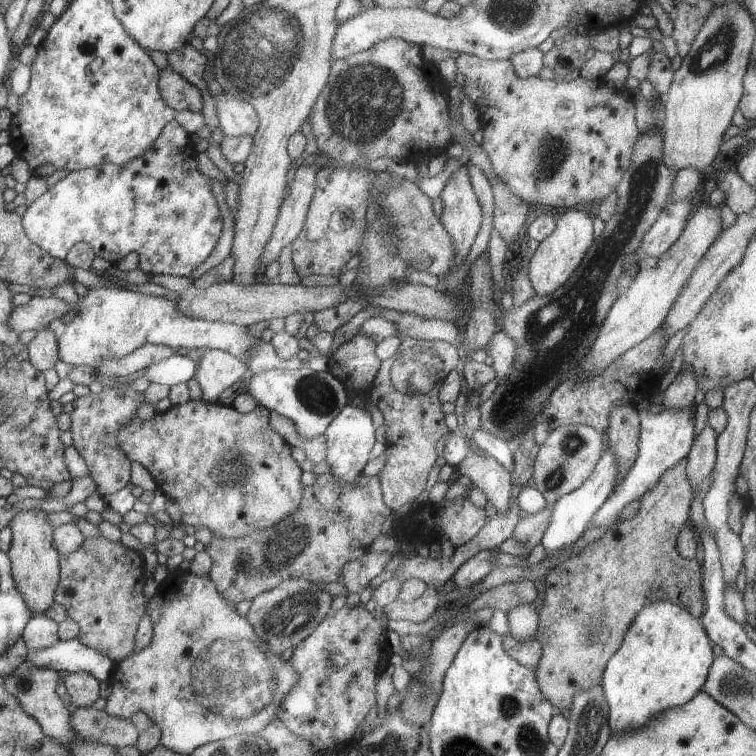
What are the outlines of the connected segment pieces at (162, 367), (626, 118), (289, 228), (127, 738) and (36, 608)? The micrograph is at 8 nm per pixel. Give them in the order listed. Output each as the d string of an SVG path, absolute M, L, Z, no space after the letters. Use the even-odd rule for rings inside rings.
M174 355L160 362L152 362L146 369L143 381L146 384L162 384L172 387L179 383L188 383L196 374L198 361L188 355Z
M460 53L455 60L464 74L463 96L470 98L479 111L479 124L484 130L481 147L488 155L493 173L530 206L548 204L554 208L572 208L582 202L603 200L616 191L618 182L632 160L634 144L639 140L638 118L629 90L612 92L602 79L576 80L521 78L510 60L486 60Z
M316 163L302 164L294 174L294 181L290 186L287 199L284 199L282 211L275 224L274 234L268 240L263 252L263 264L266 268L271 262L278 261L283 248L291 244L302 232L313 194L317 172L320 168Z
M75 708L70 716L70 726L82 740L114 748L133 746L139 738L139 731L132 725L130 719L110 716L105 709Z
M19 510L9 525L12 530L12 548L8 552L11 558L11 572L14 574L20 594L25 597L31 606L33 614L45 614L48 608L55 604L56 588L62 572L59 569L59 560L62 554L56 549L54 542L54 526L48 522L46 510Z

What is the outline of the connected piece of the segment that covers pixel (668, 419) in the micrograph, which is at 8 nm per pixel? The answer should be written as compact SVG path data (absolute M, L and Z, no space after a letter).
M646 404L638 408L641 420L639 434L639 449L632 468L627 475L618 482L614 494L608 498L607 502L595 512L588 528L600 527L608 529L611 527L622 509L634 500L640 500L646 491L662 478L662 475L672 467L675 467L682 459L686 459L691 446L695 441L695 419L690 415L690 409L664 409L659 414L648 413Z

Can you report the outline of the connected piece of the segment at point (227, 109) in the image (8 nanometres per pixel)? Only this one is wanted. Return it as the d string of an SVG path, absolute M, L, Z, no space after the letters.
M224 93L216 97L217 115L221 129L226 137L243 137L244 135L254 138L259 131L259 116L256 109L234 94Z

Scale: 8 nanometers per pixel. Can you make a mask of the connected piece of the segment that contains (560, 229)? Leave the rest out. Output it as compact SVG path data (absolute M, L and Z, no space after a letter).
M565 211L556 221L554 232L545 238L532 255L526 256L526 271L535 294L543 297L558 291L578 270L586 258L587 250L594 243L592 220L582 211Z

